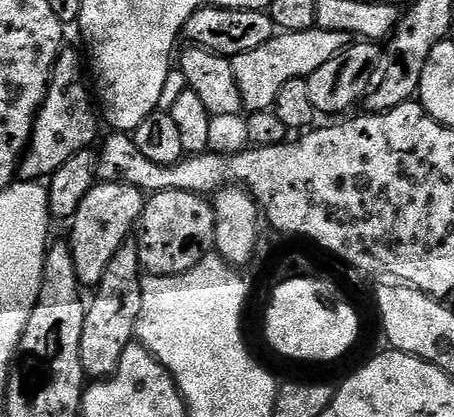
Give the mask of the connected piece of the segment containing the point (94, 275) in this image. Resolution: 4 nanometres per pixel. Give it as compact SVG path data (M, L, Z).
M97 182L86 193L86 197L82 197L70 221L70 246L76 277L85 288L94 289L100 284L102 273L106 273L106 265L110 265L114 253L118 253L120 246L129 242L145 202L145 192L125 183Z

